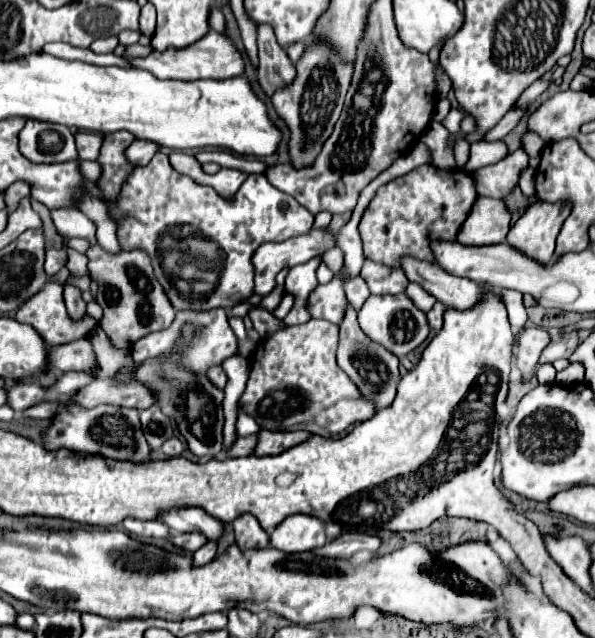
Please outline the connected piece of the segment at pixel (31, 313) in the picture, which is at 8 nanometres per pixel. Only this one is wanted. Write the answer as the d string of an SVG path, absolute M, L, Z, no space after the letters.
M48 282L44 290L26 300L24 306L16 312L16 320L22 324L30 324L42 336L46 346L86 338L92 322L96 322L90 316L84 316L84 322L72 322L68 318L62 298L62 286L58 282Z

